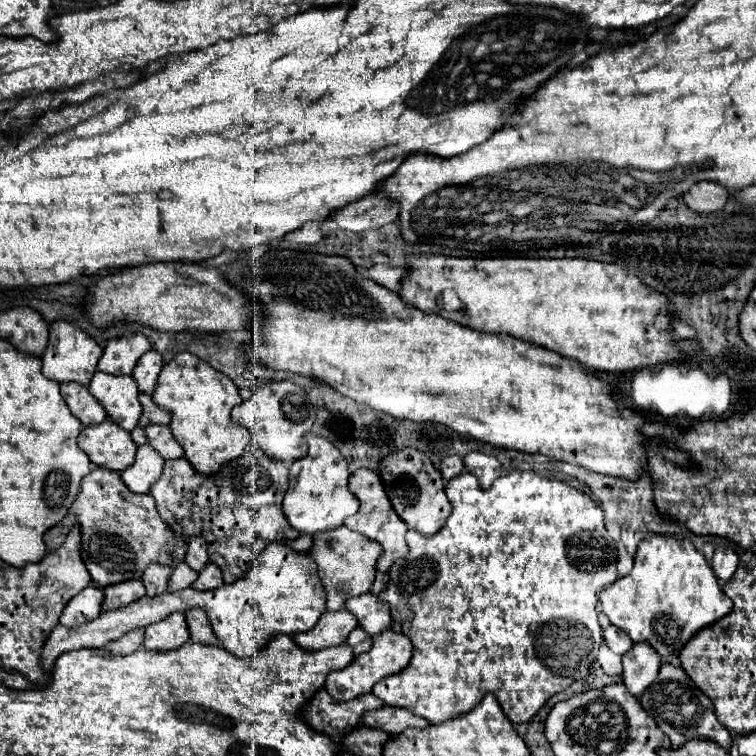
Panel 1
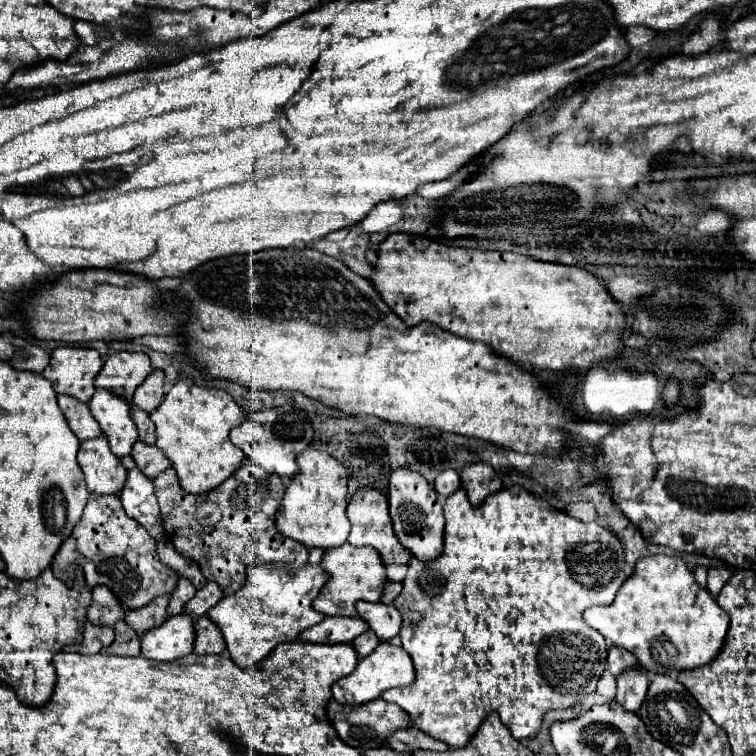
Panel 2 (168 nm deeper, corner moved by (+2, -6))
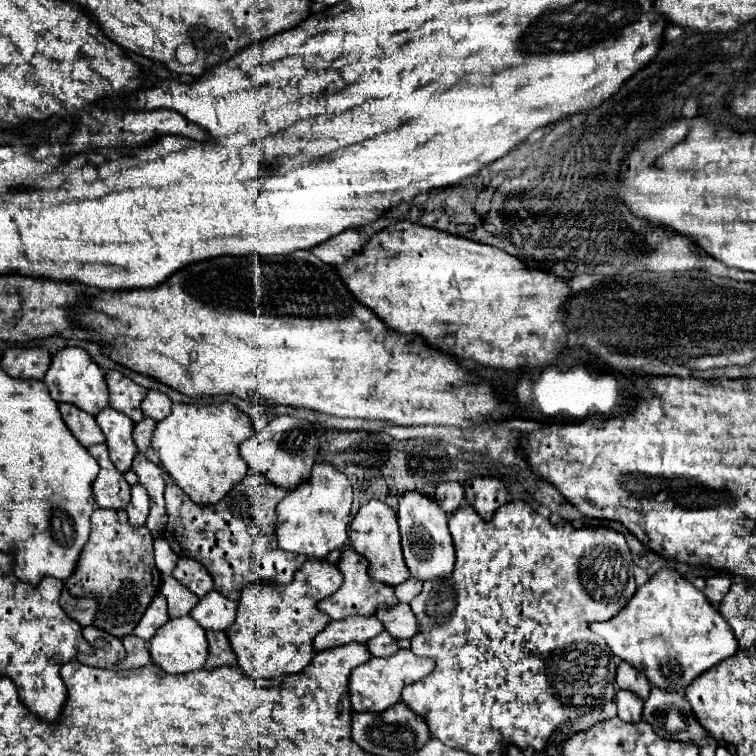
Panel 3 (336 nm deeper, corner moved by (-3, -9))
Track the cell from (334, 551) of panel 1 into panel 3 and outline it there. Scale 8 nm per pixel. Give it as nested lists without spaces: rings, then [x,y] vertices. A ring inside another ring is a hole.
[[[346,546],[342,550],[338,568],[344,576],[344,584],[340,586],[338,592],[334,592],[332,596],[318,602],[318,608],[324,614],[328,614],[332,620],[342,620],[348,616],[372,616],[378,610],[378,606],[382,606],[382,604],[394,606],[398,602],[398,598],[394,596],[394,588],[390,588],[388,584],[378,584],[376,580],[370,580],[366,558],[362,554],[358,554],[352,546]]]

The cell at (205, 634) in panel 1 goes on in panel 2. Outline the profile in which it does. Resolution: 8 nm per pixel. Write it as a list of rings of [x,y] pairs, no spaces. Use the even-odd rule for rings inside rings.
[[[209,617],[195,619],[195,653],[197,655],[221,655],[225,653],[225,641],[219,627]]]

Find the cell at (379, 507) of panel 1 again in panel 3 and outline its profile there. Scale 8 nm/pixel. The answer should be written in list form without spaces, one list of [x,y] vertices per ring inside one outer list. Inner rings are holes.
[[[372,498],[364,506],[360,506],[358,514],[350,522],[350,544],[370,562],[370,576],[374,580],[398,586],[410,578],[410,572],[406,572],[406,564],[402,560],[401,536],[398,532],[396,512],[382,500]]]

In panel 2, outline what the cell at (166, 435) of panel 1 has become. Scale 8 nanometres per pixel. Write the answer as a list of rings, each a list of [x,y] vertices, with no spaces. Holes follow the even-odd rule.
[[[137,441],[133,445],[131,457],[137,463],[137,469],[141,469],[141,473],[149,479],[159,477],[159,473],[163,473],[165,469],[169,469],[169,459],[163,457],[161,451],[157,451],[153,445],[141,445],[141,441]]]

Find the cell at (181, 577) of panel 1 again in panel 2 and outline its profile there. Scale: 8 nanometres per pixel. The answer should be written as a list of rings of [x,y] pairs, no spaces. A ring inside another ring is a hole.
[[[179,577],[177,587],[171,591],[171,599],[169,599],[167,615],[169,615],[169,617],[173,617],[173,615],[183,613],[185,603],[187,603],[193,595],[195,595],[195,587],[191,585],[191,581],[189,581],[189,579],[185,579],[185,577]]]

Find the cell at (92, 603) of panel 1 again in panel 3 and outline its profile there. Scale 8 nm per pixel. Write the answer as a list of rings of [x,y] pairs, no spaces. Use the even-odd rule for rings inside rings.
[[[86,626],[84,638],[92,646],[94,654],[78,656],[78,662],[82,664],[96,666],[96,668],[114,668],[114,664],[126,656],[122,641],[116,636],[110,636],[108,632],[102,632],[100,628]]]

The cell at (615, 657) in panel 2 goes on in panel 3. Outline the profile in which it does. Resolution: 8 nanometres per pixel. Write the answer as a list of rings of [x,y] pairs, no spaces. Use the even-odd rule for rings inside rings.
[[[626,662],[618,664],[616,684],[624,690],[634,692],[642,700],[646,700],[646,696],[650,694],[650,682],[646,680],[646,676],[642,676],[642,672],[638,672],[638,668],[630,668],[630,664],[626,664]]]

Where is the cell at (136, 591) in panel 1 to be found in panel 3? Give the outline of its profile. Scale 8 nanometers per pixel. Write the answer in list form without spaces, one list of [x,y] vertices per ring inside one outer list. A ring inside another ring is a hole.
[[[66,590],[60,596],[60,606],[80,624],[80,626],[90,626],[94,622],[94,616],[98,612],[98,598],[86,596],[86,598],[74,598]]]

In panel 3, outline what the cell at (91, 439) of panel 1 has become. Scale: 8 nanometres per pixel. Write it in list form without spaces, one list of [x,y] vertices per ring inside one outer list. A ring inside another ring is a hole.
[[[106,444],[90,446],[88,452],[98,460],[100,474],[94,480],[94,498],[102,508],[126,508],[130,502],[130,484],[124,480],[124,474],[118,472],[108,458]]]

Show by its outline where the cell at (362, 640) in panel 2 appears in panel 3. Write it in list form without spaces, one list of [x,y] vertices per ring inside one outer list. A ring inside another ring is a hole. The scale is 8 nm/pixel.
[[[386,630],[380,632],[378,636],[374,636],[366,646],[368,646],[368,650],[370,650],[372,656],[390,656],[390,654],[394,654],[394,652],[400,650],[398,644],[396,644],[396,640]]]

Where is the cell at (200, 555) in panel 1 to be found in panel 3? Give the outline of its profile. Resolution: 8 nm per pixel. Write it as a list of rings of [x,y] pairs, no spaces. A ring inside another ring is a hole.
[[[180,558],[172,576],[184,584],[190,592],[194,592],[196,596],[206,596],[210,590],[214,590],[214,584],[210,580],[210,574],[206,572],[206,568],[202,568],[202,564],[198,564],[196,560],[190,558]]]

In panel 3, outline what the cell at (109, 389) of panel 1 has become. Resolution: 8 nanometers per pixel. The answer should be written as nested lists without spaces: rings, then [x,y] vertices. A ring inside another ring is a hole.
[[[110,406],[96,416],[96,422],[106,436],[110,460],[114,462],[114,466],[120,472],[128,472],[130,464],[132,464],[132,458],[138,452],[138,448],[132,440],[134,422],[126,414],[122,414],[122,412],[118,412]]]

